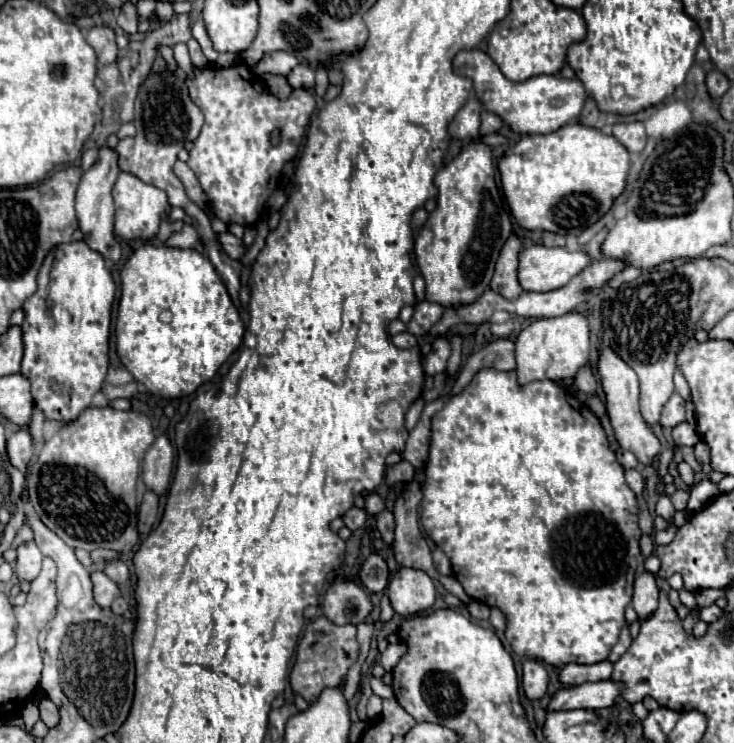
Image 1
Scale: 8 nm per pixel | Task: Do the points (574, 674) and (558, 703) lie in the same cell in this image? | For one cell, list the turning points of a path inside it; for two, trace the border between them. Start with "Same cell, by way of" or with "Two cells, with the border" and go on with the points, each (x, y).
Two cells, with the border (564, 687), (580, 686), (581, 684), (586, 684), (589, 682), (598, 682), (599, 680), (606, 680), (611, 677)

